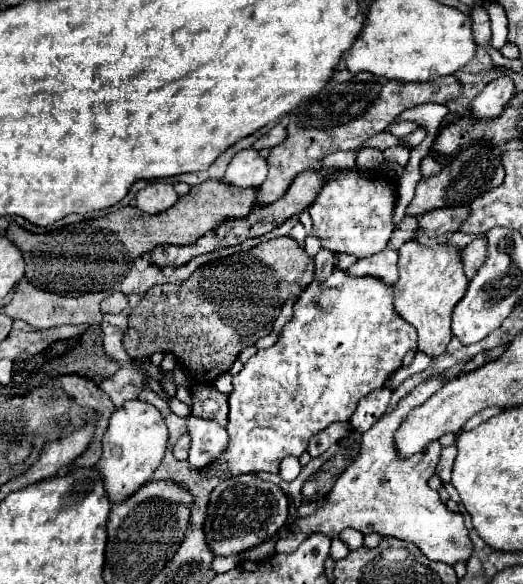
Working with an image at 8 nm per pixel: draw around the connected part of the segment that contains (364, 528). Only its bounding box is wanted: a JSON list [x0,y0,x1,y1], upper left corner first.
[276,375,474,565]

